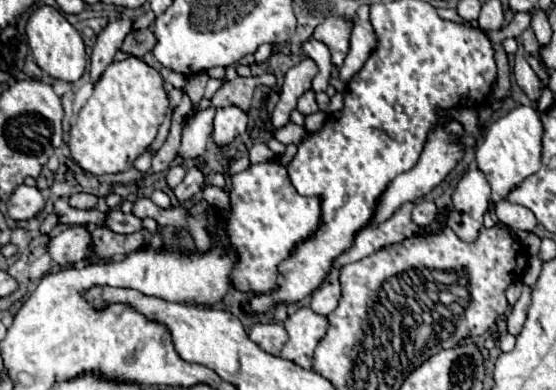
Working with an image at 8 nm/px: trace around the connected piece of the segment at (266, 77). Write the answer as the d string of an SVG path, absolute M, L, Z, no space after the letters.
M264 73L258 77L235 77L227 81L221 89L211 99L213 107L227 107L227 105L237 105L243 111L249 111L251 99L253 99L253 89L259 84L264 84L270 88L277 85L276 77L270 73Z

